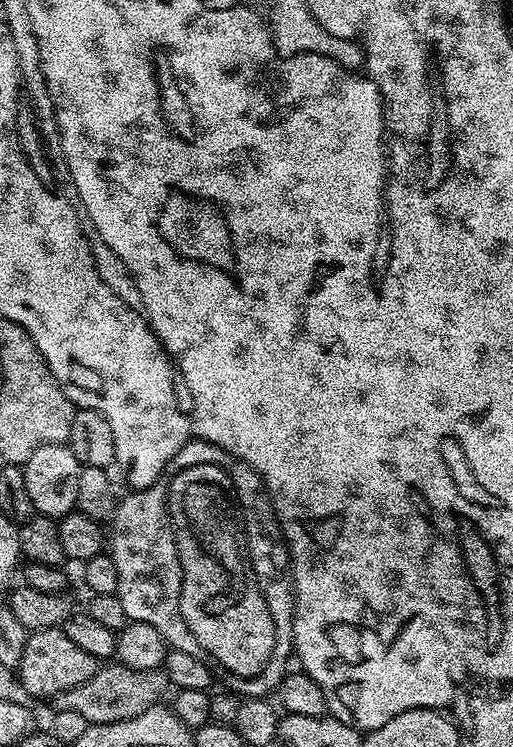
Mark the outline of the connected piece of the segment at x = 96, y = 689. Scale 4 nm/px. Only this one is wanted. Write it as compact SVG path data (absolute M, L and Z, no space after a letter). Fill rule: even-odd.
M108 662L97 667L94 678L86 678L82 686L74 686L74 690L66 690L60 696L55 697L54 704L59 710L74 710L86 718L89 726L93 724L113 724L114 722L126 722L130 718L138 718L138 714L146 714L146 710L157 707L164 696L164 691L169 691L168 677L163 671L151 668L150 670L130 670L119 662Z

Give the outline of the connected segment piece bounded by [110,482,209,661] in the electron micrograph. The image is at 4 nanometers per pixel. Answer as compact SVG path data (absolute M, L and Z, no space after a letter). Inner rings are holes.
M157 482L148 488L129 491L117 503L110 527L110 555L114 566L118 566L118 590L115 596L122 602L122 610L126 610L129 618L134 617L138 622L150 622L150 626L162 634L169 649L207 661L208 652L187 629L179 612L179 556L169 524L165 485ZM136 596L140 599L140 612L136 612Z

